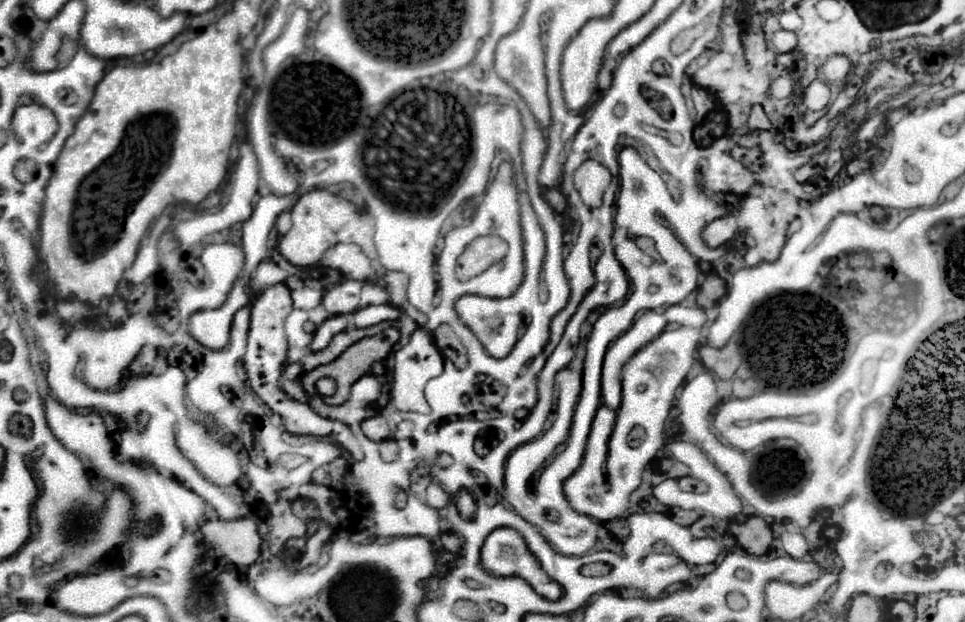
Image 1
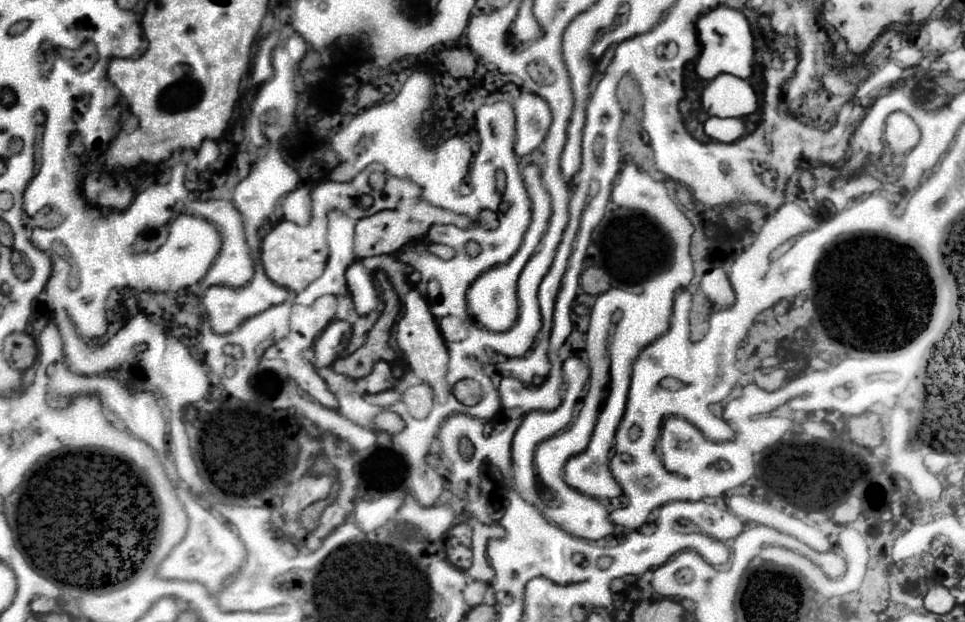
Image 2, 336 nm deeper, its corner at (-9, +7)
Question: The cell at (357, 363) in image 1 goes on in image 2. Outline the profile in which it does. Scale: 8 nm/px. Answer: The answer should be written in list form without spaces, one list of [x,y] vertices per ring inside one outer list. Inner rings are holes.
[[[377,271],[373,275],[373,281],[375,281],[377,289],[381,291],[381,297],[383,297],[383,303],[385,303],[385,307],[381,311],[381,317],[377,319],[373,329],[367,333],[367,339],[365,339],[361,349],[357,349],[349,357],[335,359],[335,363],[331,365],[335,373],[341,373],[341,375],[351,377],[351,379],[361,379],[361,377],[369,375],[373,365],[381,359],[385,359],[385,361],[395,359],[395,353],[389,347],[389,335],[391,335],[391,327],[393,327],[393,323],[395,323],[395,319],[401,311],[399,297],[393,291],[391,283],[389,283],[389,279],[385,277],[383,271]]]

